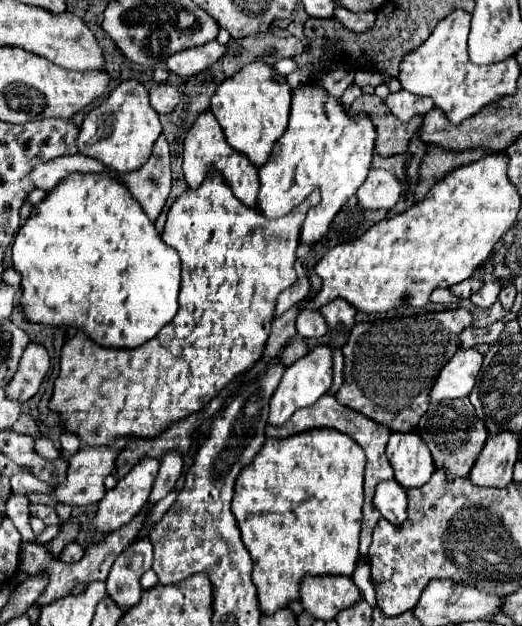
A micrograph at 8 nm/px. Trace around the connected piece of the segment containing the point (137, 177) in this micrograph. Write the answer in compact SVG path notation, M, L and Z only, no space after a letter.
M160 135L154 143L154 151L148 159L148 163L128 175L122 175L122 181L126 183L132 197L138 199L146 215L156 221L160 215L168 193L172 185L170 177L170 149L164 135Z

